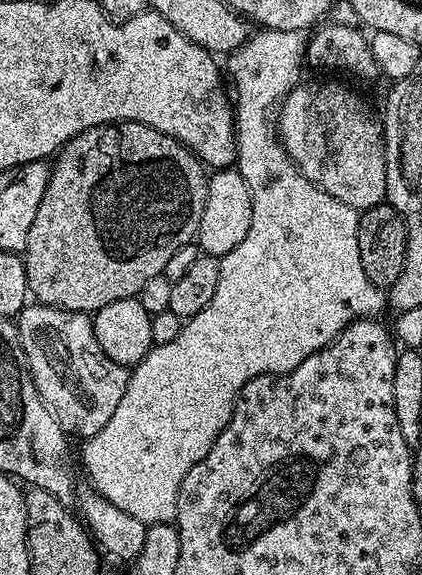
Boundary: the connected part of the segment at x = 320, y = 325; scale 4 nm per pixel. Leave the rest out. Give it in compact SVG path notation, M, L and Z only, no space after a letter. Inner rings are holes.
M262 28L251 33L244 45L229 55L230 74L234 77L235 91L233 90L233 93L236 95L236 133L238 135L236 169L240 172L240 176L244 176L244 184L248 184L248 196L252 196L252 225L248 228L248 236L244 236L244 240L240 240L240 244L236 244L236 248L232 248L232 252L228 252L220 259L220 280L216 283L216 292L212 295L212 300L208 300L206 307L200 312L196 312L196 316L183 321L182 331L175 345L151 346L149 352L146 353L146 358L140 360L138 365L130 370L130 379L127 387L124 388L124 396L121 397L116 412L113 413L108 424L104 425L100 432L96 432L95 435L81 443L83 445L82 466L86 469L87 476L90 477L89 485L99 494L103 494L112 504L116 504L116 508L120 508L125 514L136 516L136 520L141 522L147 524L173 523L177 519L178 493L184 476L188 476L190 469L196 464L200 464L200 460L204 460L204 456L208 456L216 436L220 436L220 432L228 424L234 411L234 402L244 388L244 384L248 384L248 380L261 374L286 374L288 371L294 370L301 362L308 360L308 356L312 356L317 350L322 350L334 341L350 322L355 322L357 318L377 315L377 310L382 306L385 307L384 291L364 276L364 264L360 264L359 211L332 196L328 196L328 192L324 192L316 184L312 184L312 180L305 178L298 171L298 165L291 160L288 152L279 141L276 115L279 106L282 105L283 98L291 94L294 87L303 81L302 66L304 67L306 62L307 41L307 35L300 30L267 30Z

